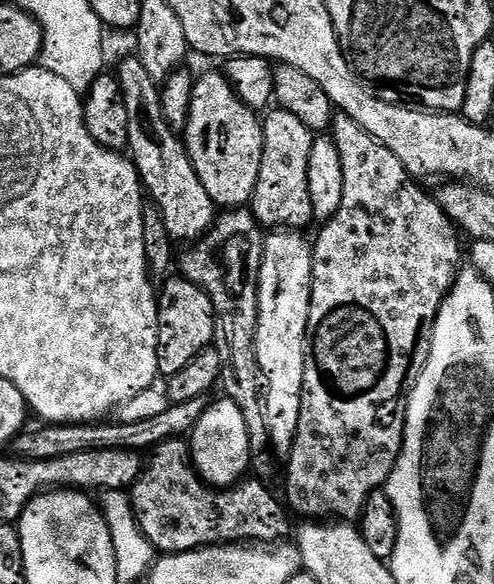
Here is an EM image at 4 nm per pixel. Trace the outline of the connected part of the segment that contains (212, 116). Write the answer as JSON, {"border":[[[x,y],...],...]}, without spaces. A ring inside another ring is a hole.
{"border":[[[225,73],[206,74],[195,81],[184,141],[188,156],[196,168],[196,176],[200,176],[200,184],[204,184],[204,192],[208,192],[215,207],[242,208],[253,199],[264,148],[262,122],[259,115],[242,102]]]}

